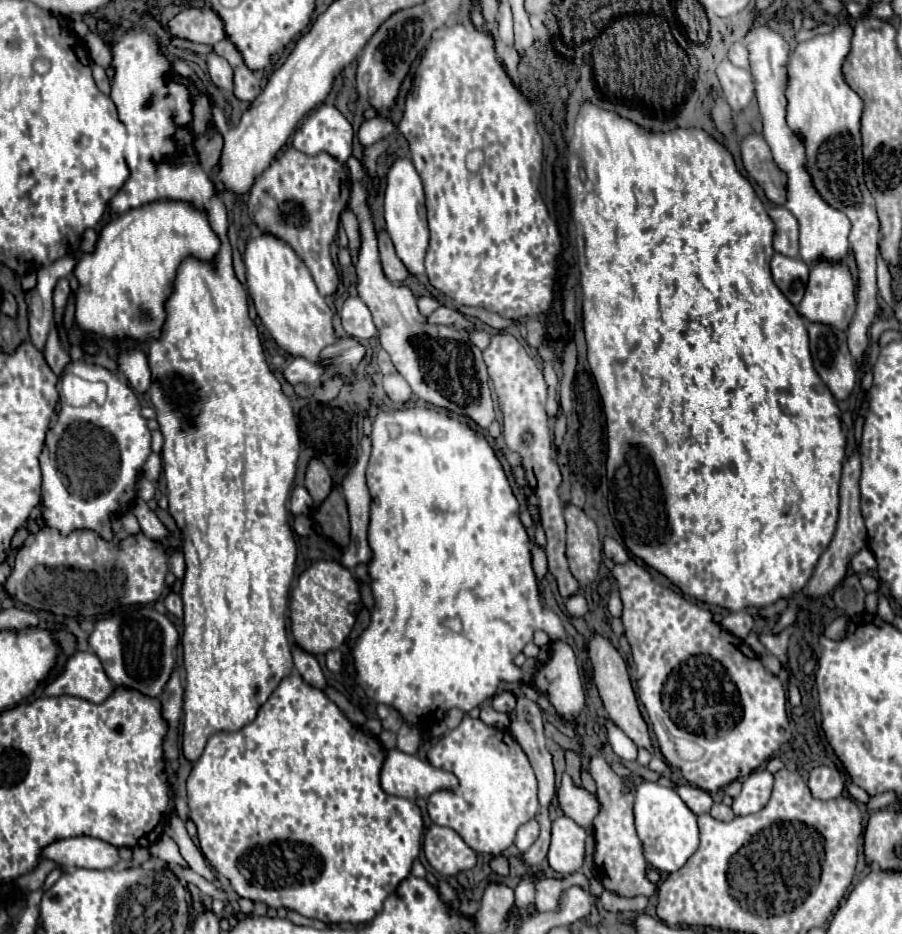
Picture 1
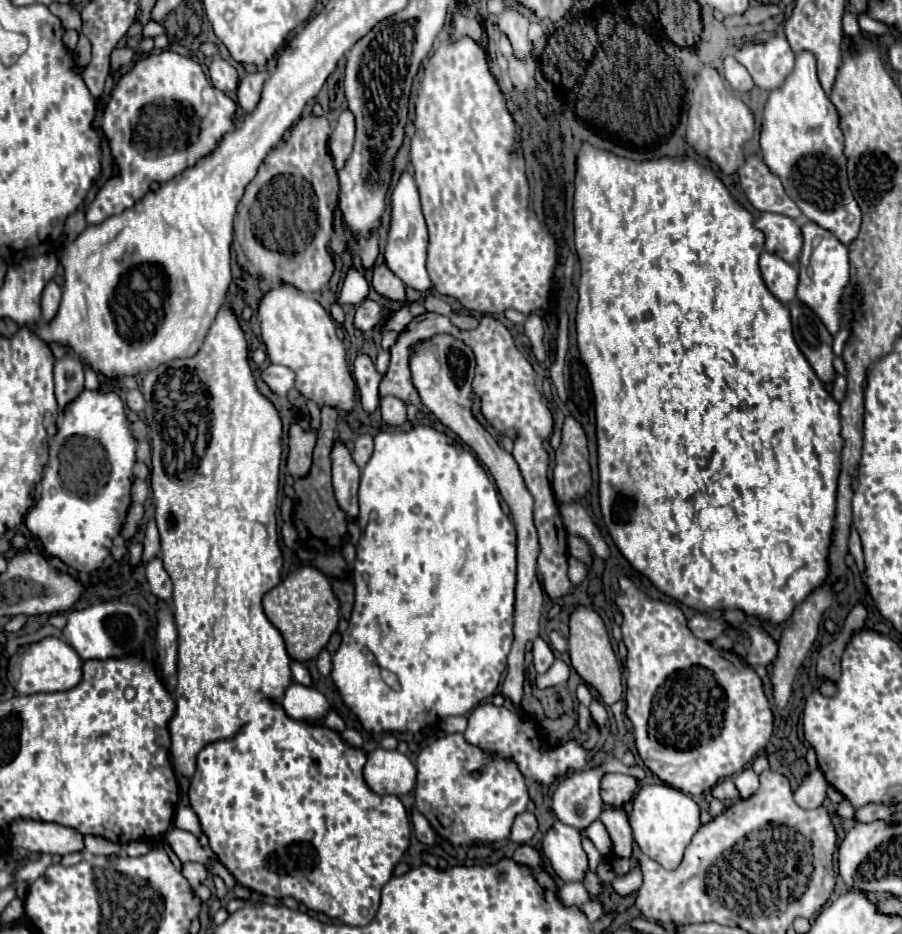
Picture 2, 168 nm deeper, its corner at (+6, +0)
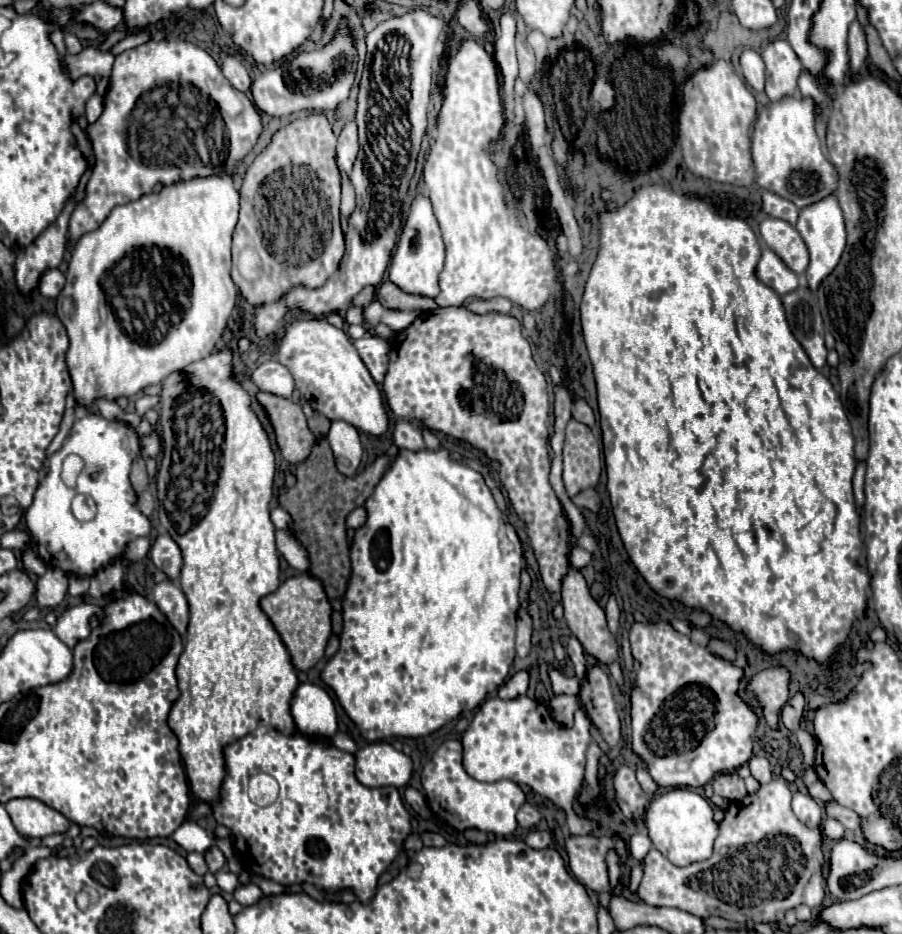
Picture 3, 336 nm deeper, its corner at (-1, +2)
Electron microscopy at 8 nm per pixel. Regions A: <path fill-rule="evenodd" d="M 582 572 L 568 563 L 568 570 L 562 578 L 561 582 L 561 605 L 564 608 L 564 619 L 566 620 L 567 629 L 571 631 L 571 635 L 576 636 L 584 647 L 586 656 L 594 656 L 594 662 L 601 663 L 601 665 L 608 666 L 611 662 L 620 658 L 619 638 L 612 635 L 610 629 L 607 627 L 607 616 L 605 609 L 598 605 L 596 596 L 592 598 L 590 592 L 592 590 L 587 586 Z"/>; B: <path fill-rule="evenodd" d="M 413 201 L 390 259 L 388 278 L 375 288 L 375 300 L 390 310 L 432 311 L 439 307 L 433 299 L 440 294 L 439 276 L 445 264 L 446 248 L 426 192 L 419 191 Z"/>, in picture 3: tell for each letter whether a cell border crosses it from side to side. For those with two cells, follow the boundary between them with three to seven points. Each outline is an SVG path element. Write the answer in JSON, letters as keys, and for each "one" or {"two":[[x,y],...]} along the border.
{"A":"one","B":{"two":[[387,280],[395,283],[407,294],[432,299]]}}

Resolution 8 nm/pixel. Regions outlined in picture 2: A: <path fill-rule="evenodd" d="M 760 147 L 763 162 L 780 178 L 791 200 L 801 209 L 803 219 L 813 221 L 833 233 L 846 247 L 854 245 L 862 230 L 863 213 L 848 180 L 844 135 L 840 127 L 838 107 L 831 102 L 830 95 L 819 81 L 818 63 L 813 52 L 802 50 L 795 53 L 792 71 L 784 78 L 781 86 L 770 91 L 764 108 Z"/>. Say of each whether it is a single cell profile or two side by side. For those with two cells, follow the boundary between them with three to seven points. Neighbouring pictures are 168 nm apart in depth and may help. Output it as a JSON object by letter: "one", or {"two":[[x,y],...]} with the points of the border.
{"A":"one"}

